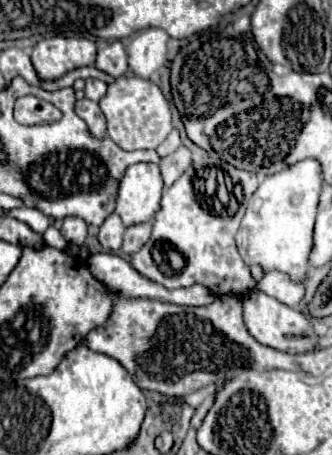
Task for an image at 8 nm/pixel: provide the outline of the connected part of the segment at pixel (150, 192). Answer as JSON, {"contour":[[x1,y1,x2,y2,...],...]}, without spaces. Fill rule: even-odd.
{"contour":[[134,164,128,168,120,182,116,204,124,226,152,222,154,214,160,210,162,188,158,164]]}

